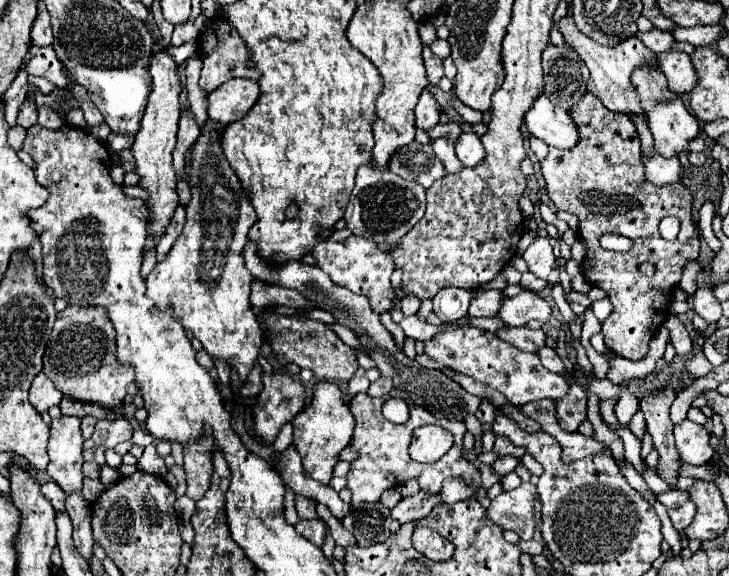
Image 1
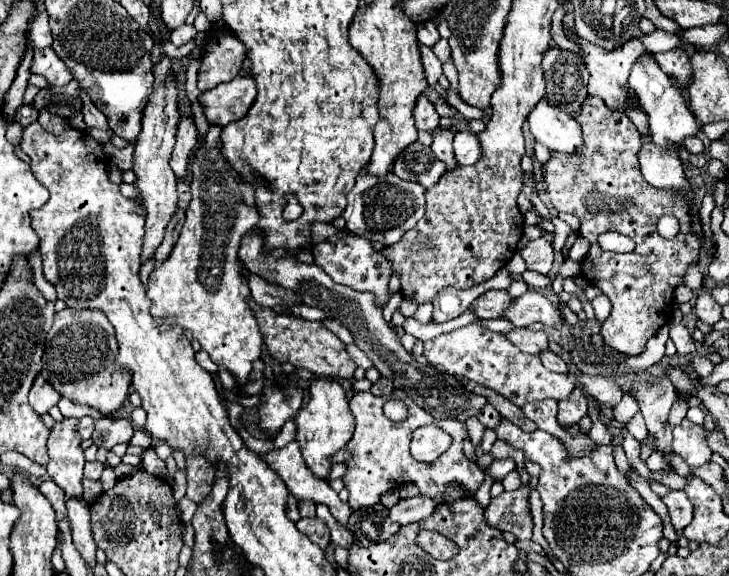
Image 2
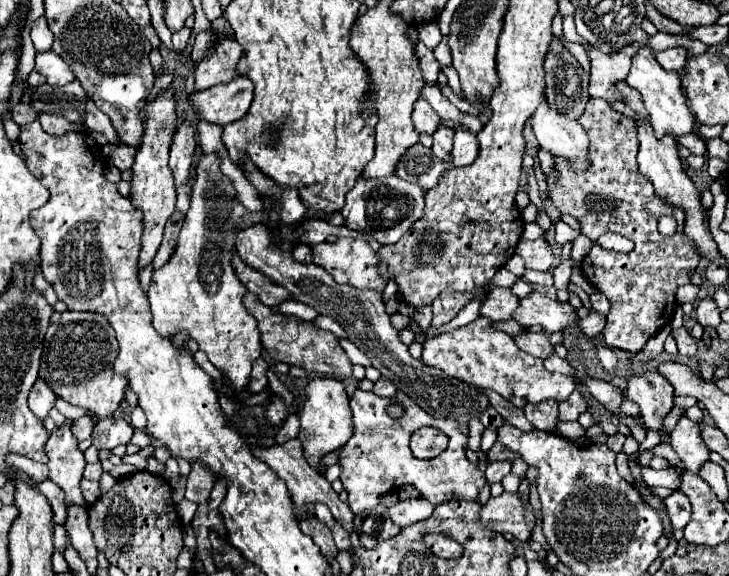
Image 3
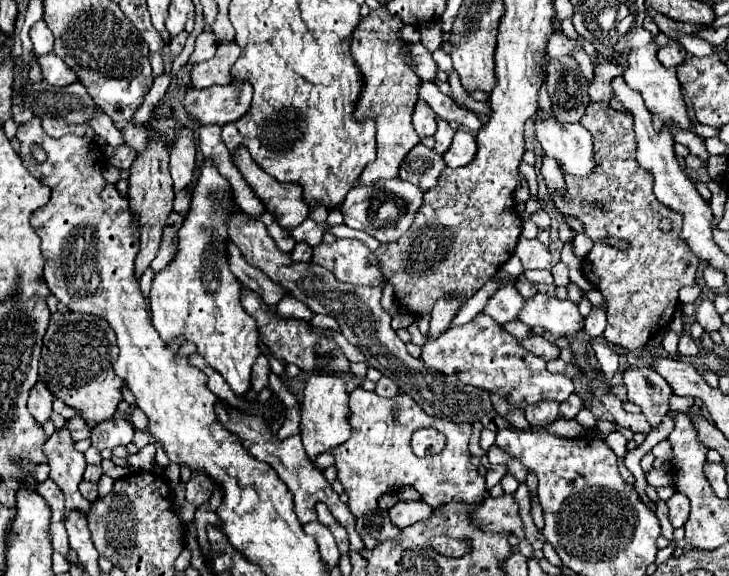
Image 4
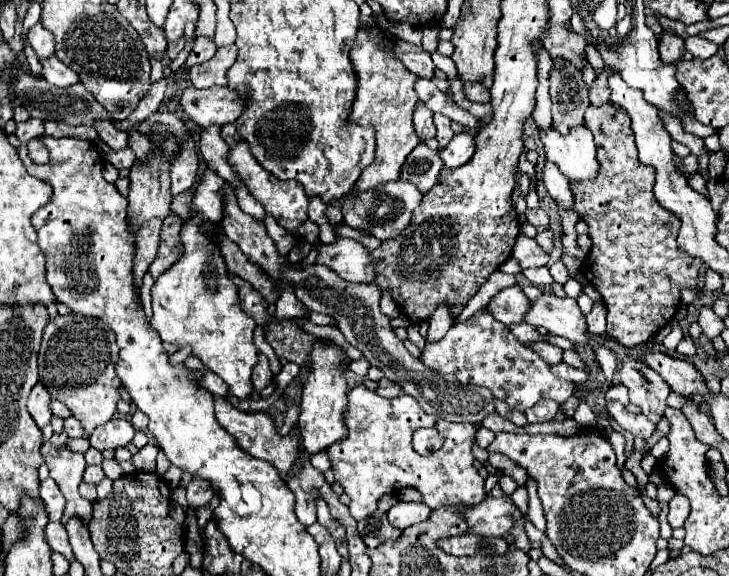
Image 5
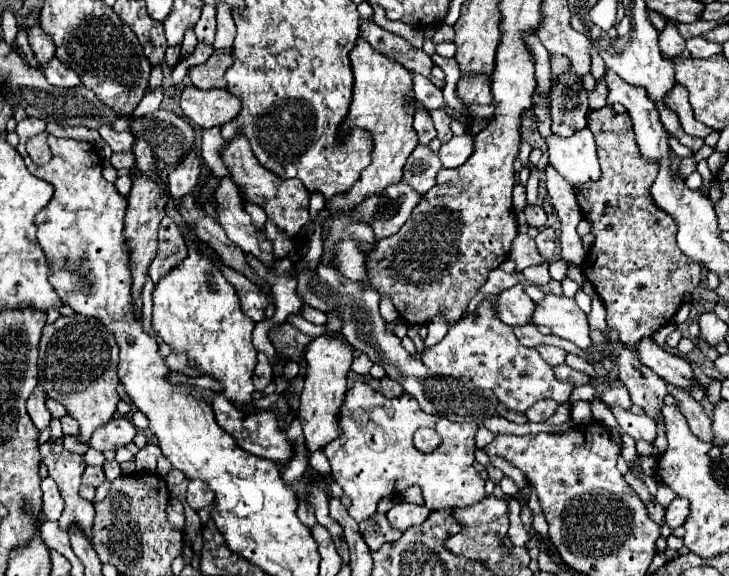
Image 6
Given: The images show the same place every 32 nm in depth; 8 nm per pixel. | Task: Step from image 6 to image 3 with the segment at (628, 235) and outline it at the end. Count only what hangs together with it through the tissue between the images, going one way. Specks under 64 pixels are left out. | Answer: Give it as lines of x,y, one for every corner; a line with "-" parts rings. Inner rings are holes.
590,98
586,102
584,114
580,116
578,122
582,124
582,128
588,134
588,142
590,142
588,162
590,162
590,166
584,172
574,172
568,166
566,158
554,158
552,168
556,170
556,176
548,178
550,200
558,212
576,216
582,224
580,232
584,236
588,236
594,244
592,250
584,256
580,268
582,268
582,274
586,276
586,280
594,288
598,288
612,304
612,310
606,318
606,326
602,330
604,344
618,348
618,350
624,350
624,352
630,352
630,354
636,354
644,348
648,338
658,334
660,328
664,328
670,322
670,318
674,314
674,304
676,304
676,290
678,290
678,286
690,282
690,276
700,262
700,254
696,252
696,244
692,242
692,238
688,238
684,234
684,222
686,222
684,210
676,208
674,204
656,196
654,186
648,184
648,180
644,180
644,176
640,176
638,162
636,162
636,152
640,148
636,124
630,118
626,118
622,112
612,110
612,106
600,98
-
664,214
674,216
678,222
678,232
670,238
662,236
656,228
658,218
-
606,232
618,232
618,234
630,238
634,242
634,250
628,254
604,250
596,240
598,240
598,236
602,236

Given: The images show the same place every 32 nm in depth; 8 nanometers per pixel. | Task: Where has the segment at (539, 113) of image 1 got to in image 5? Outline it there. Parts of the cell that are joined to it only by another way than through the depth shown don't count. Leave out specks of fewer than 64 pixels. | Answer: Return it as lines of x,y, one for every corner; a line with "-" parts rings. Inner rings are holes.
554,126
540,130
546,158
558,164
560,172
570,180
588,180
596,176
596,146
592,132
584,126
572,126
568,134
560,134

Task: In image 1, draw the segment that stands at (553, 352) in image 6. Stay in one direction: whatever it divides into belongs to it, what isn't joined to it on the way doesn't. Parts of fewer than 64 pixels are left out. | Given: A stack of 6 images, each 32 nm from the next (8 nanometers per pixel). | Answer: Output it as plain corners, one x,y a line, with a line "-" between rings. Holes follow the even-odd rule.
504,326
504,328
498,328
496,336
500,340
524,350
524,352
538,352
546,344
544,342
544,338
546,338
544,330
530,330
526,326
520,326
520,328

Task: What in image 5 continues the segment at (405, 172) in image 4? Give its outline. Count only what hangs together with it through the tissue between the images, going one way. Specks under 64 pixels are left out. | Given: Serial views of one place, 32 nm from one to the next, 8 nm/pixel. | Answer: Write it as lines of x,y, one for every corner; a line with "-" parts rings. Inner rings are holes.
418,144
406,158
404,168
400,170
400,178
412,182
422,194
426,194
432,186
436,186
438,174
444,168
436,150
430,150
426,144

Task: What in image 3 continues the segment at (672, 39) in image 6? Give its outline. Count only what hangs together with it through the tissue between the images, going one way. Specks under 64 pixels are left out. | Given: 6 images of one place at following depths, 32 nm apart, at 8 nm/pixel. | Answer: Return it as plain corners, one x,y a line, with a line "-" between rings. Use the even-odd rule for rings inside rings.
670,48
670,50
658,52
656,60
660,62
660,66
664,70
674,70
678,76
682,76
684,70
686,70
688,52
686,52
686,48

